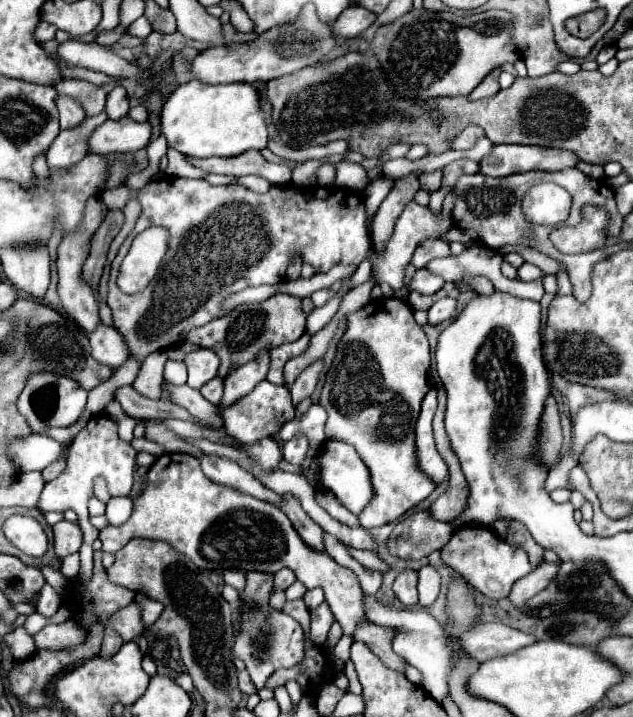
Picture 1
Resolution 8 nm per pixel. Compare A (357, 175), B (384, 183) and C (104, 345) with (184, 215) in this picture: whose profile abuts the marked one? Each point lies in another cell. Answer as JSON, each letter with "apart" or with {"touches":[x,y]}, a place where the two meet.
{"A":{"touches":[347,189]},"B":{"touches":[365,211]},"C":{"touches":[124,340]}}

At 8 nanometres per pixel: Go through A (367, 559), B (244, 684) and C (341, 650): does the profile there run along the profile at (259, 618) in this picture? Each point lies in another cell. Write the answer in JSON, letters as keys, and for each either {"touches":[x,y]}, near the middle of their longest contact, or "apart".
{"A":"apart","B":{"touches":[251,678]},"C":"apart"}

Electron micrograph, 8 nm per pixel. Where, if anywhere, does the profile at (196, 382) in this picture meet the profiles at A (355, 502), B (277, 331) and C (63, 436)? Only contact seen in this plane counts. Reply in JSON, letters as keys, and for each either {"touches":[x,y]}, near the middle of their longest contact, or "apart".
{"A":"apart","B":{"touches":[215,355]},"C":"apart"}

